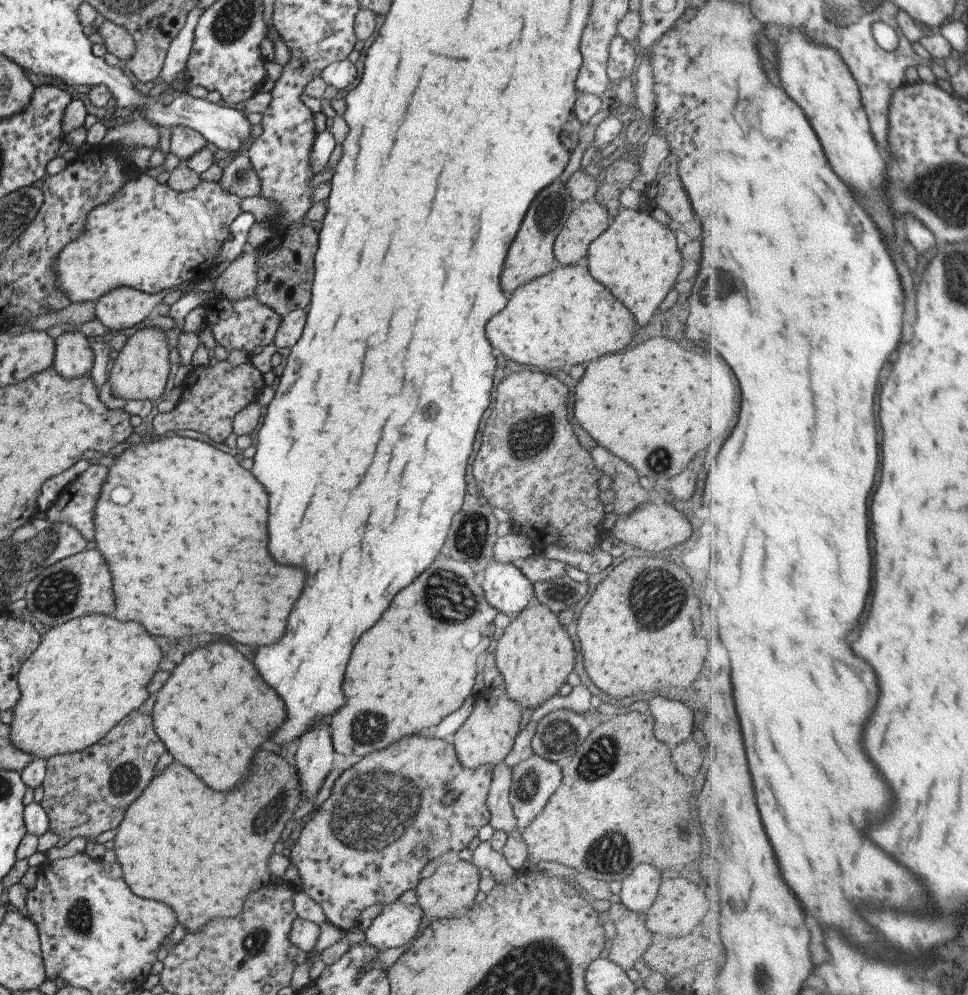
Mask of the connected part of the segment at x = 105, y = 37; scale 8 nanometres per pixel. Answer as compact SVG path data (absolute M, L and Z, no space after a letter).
M100 19L93 26L95 29L93 38L100 40L107 53L113 54L119 62L127 62L131 58L131 54L135 52L135 40L125 28Z

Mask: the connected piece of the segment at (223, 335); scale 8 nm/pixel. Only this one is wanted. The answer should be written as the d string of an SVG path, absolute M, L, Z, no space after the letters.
M218 298L215 310L211 316L205 316L204 321L212 334L221 341L227 353L232 350L242 350L250 353L255 347L265 347L273 341L281 318L271 308L261 304L257 298L243 298L242 300L227 300Z

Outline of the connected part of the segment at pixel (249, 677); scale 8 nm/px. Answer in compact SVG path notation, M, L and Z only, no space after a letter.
M221 640L193 648L183 656L155 694L152 710L153 730L165 750L219 792L241 784L253 750L285 716L283 702L263 684L249 660Z

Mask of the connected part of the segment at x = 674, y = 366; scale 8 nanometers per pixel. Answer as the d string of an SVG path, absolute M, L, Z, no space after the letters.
M649 338L633 348L589 362L575 386L573 416L598 446L607 448L659 487L679 474L701 448L719 452L731 436L741 412L741 388L737 378L733 382L733 374L719 354L693 352L667 338Z

